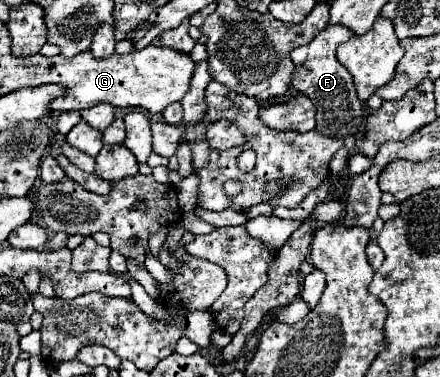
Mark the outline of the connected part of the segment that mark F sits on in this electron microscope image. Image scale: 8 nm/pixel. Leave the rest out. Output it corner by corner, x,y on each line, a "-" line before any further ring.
328,25
308,45
296,47
290,53
290,57
296,65
294,75
292,75
292,87
298,93
304,93
312,99
312,103
318,111
316,113
316,121
318,121
316,129
320,133
328,133
330,137
340,137
340,139
344,139
348,135
356,135
364,123
364,105
354,91
352,75
336,59
336,47
342,41
348,41
352,35
354,33
344,25

